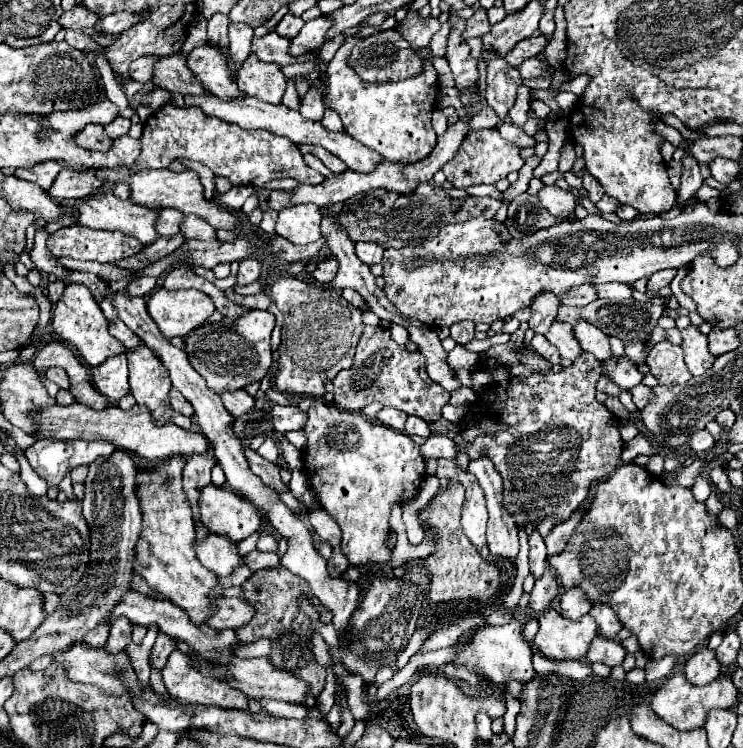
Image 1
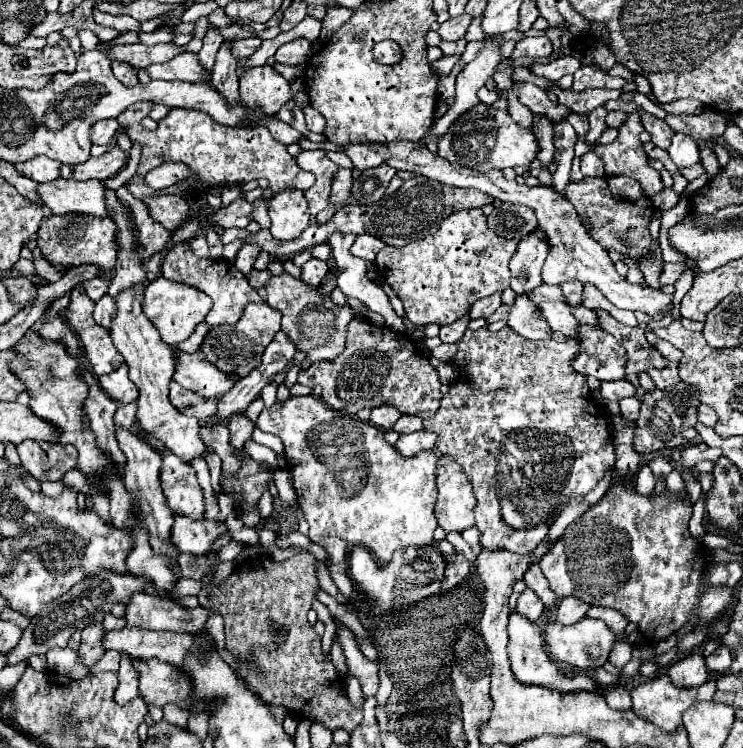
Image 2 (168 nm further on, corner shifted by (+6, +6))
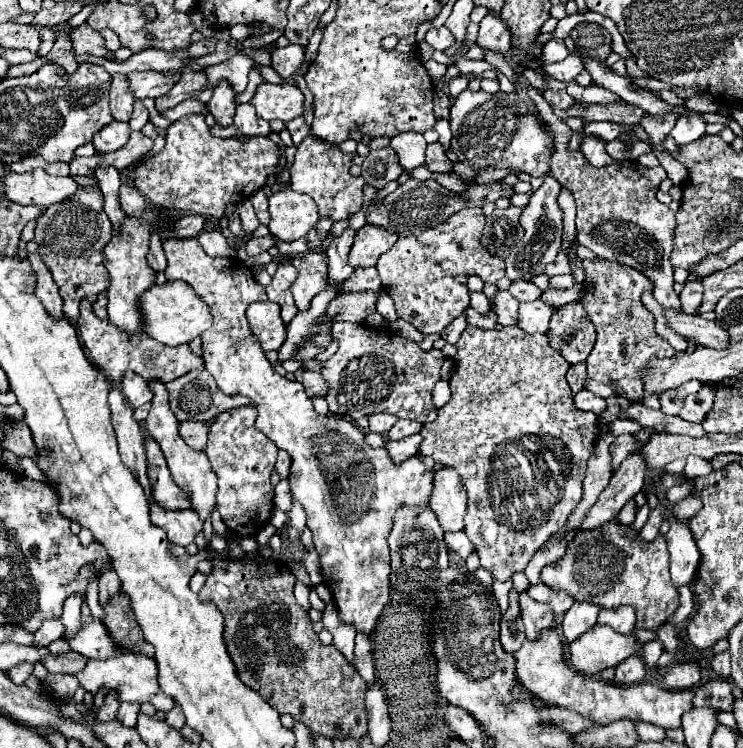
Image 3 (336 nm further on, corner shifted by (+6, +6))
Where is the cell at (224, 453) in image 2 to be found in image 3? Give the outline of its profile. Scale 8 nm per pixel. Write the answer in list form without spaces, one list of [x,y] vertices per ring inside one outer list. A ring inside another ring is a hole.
[[[183,422],[179,426],[179,434],[191,448],[205,450],[207,436],[209,436],[209,424],[207,422]]]

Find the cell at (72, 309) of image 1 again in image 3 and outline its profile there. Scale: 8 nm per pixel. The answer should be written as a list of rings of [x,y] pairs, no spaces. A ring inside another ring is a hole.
[[[81,300],[81,314],[79,320],[75,322],[79,336],[85,344],[85,348],[91,354],[93,364],[113,382],[119,382],[119,378],[123,378],[123,374],[127,370],[133,370],[135,374],[147,378],[147,380],[161,380],[161,382],[169,382],[175,380],[187,372],[193,370],[203,370],[203,358],[195,356],[189,348],[189,344],[181,344],[181,346],[163,346],[159,342],[155,342],[151,336],[135,336],[135,338],[123,338],[123,334],[119,334],[115,330],[115,326],[111,326],[111,322],[101,320],[93,314],[91,302],[89,300]]]

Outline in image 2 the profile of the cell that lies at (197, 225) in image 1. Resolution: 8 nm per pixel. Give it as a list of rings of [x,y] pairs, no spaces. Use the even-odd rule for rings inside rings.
[[[147,196],[143,202],[147,204],[151,218],[155,218],[155,222],[165,226],[169,232],[175,232],[189,216],[189,204],[181,196]]]

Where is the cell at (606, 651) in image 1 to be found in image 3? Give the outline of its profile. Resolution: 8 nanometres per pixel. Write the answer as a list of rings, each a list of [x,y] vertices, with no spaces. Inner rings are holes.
[[[639,654],[629,656],[627,660],[615,666],[615,682],[617,684],[635,684],[645,676],[645,664]]]

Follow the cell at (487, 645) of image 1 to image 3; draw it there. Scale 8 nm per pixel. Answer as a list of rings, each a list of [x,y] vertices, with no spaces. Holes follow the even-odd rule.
[[[553,628],[539,632],[537,640],[525,640],[523,646],[513,654],[517,676],[525,688],[529,688],[537,698],[547,704],[557,704],[571,708],[597,724],[609,724],[619,718],[643,720],[665,730],[681,726],[681,714],[693,708],[691,690],[665,690],[653,684],[633,684],[619,686],[615,682],[603,682],[593,676],[579,674],[563,660],[563,640],[559,640]]]

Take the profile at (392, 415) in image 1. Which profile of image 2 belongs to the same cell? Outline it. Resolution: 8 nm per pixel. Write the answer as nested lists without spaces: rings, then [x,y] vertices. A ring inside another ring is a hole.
[[[377,406],[371,410],[371,424],[379,426],[381,430],[391,430],[393,424],[401,418],[401,412],[395,410],[393,406]]]

